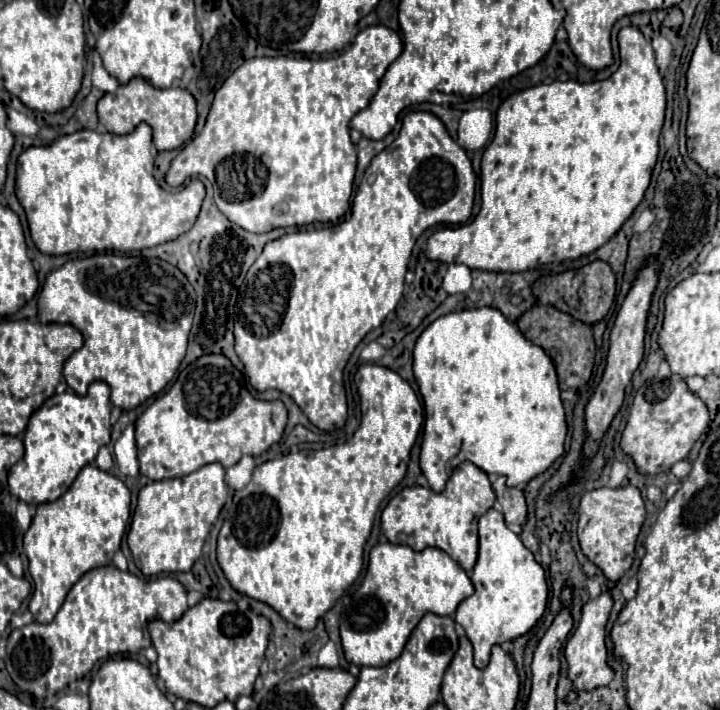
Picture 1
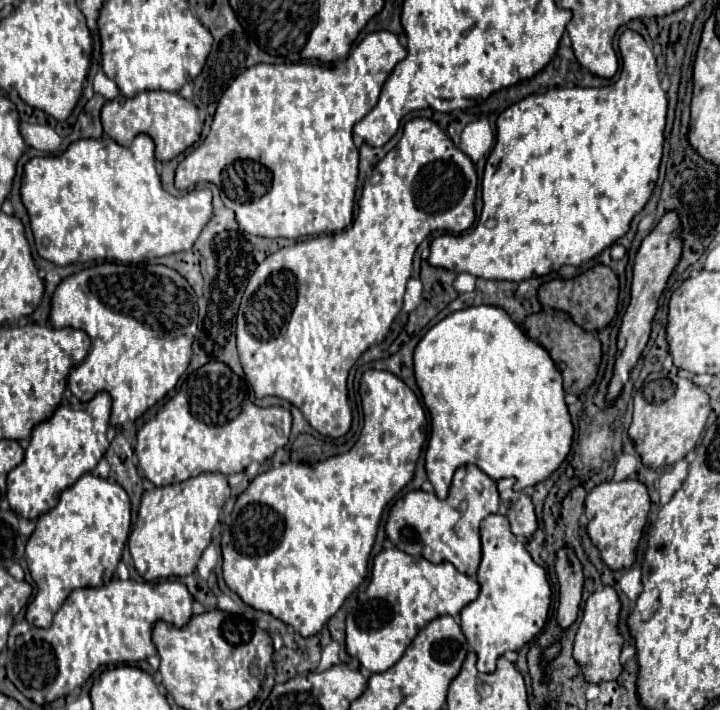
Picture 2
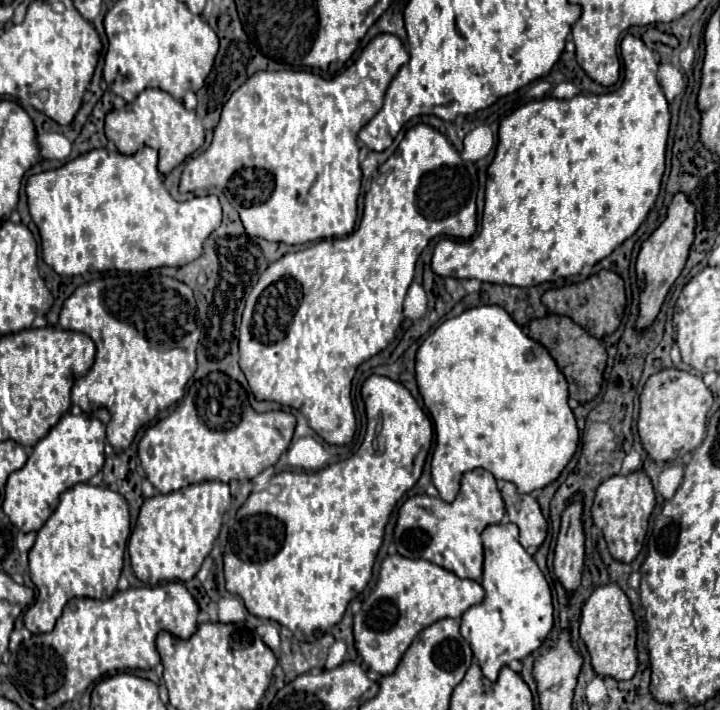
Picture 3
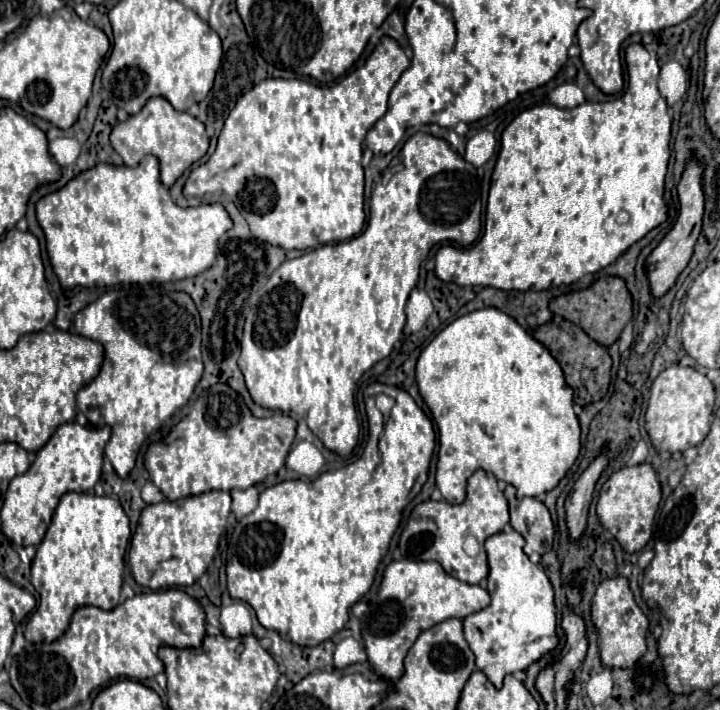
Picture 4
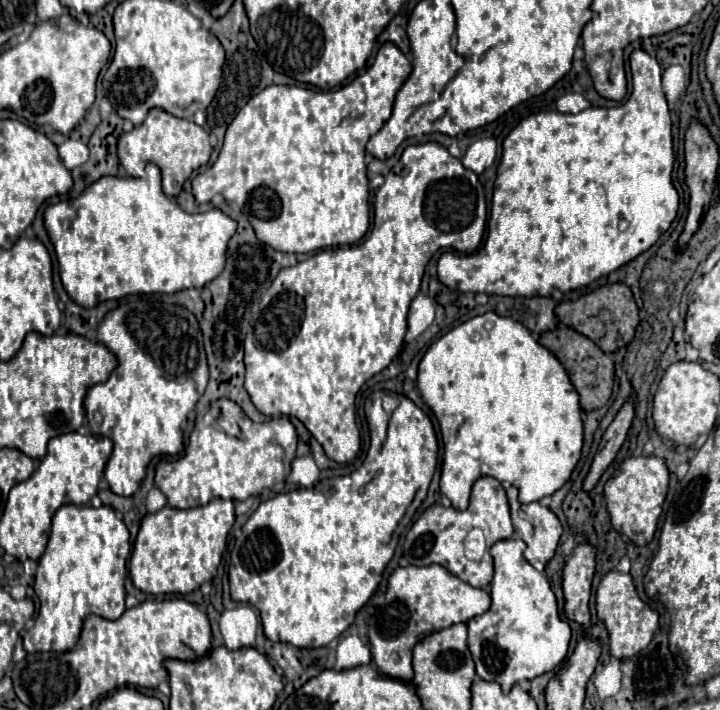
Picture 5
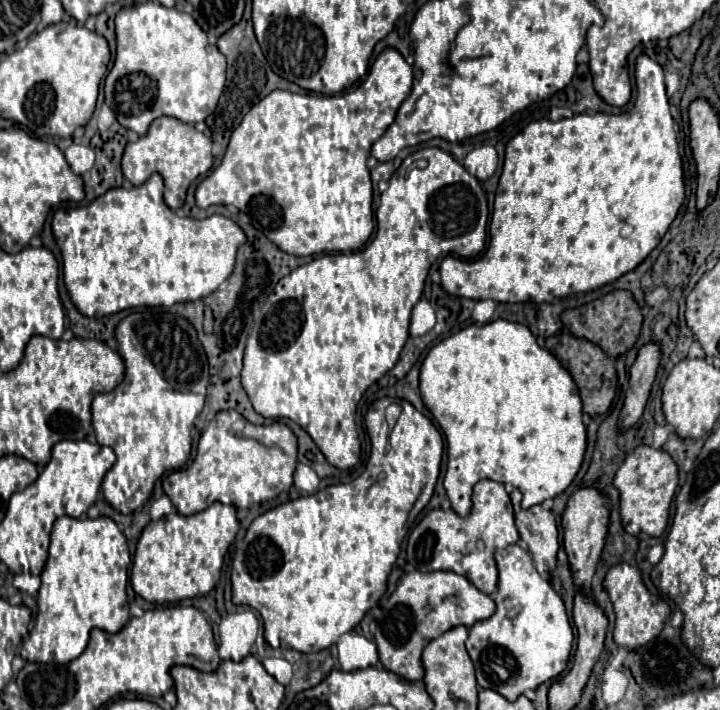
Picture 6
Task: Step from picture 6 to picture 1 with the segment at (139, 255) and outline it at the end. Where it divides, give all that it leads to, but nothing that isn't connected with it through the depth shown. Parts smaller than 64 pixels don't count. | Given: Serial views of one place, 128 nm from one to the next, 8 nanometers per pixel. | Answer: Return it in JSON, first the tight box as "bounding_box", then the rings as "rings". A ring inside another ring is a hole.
{"bounding_box":[16,124,204,254],"rings":[[[138,124],[130,134],[98,134],[96,130],[78,130],[74,134],[58,136],[48,146],[30,146],[18,156],[16,170],[16,198],[26,210],[28,226],[34,244],[44,254],[70,252],[132,252],[152,248],[190,230],[196,222],[204,200],[204,184],[192,180],[180,192],[162,190],[152,176],[152,128]]]}

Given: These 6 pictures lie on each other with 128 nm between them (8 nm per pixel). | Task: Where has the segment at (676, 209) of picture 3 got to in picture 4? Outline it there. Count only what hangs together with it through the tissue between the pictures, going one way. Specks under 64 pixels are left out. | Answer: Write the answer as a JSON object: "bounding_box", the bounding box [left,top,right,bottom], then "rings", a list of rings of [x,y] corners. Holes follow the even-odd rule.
{"bounding_box":[646,160,704,298],"rings":[[[690,160],[688,168],[684,170],[684,176],[678,184],[678,202],[680,202],[680,214],[676,218],[676,222],[672,224],[672,228],[668,230],[668,234],[660,240],[660,244],[650,252],[650,256],[646,258],[646,276],[650,282],[650,292],[654,298],[662,298],[676,282],[678,274],[688,266],[696,238],[700,234],[702,228],[702,214],[704,214],[704,194],[702,194],[702,186],[700,186],[700,178],[702,178],[702,166],[698,160]]]}

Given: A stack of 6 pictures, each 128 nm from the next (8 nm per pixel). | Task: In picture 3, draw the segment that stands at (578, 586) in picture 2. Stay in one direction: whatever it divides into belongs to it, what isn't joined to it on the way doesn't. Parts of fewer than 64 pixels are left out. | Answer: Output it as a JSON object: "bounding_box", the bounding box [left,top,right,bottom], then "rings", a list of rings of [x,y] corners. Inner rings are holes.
{"bounding_box":[554,496,584,594],"rings":[[[576,496],[562,516],[562,528],[554,550],[554,572],[568,594],[576,592],[582,580],[584,532],[580,516],[582,516],[582,502]]]}

